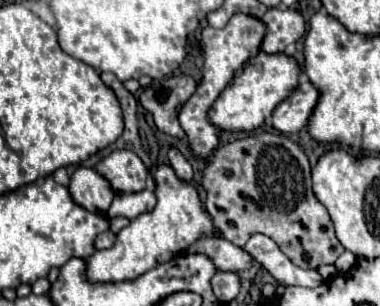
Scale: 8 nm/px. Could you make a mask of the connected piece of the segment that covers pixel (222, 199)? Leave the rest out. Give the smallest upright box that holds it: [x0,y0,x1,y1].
[203,131,345,269]

